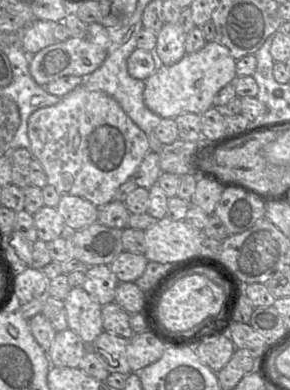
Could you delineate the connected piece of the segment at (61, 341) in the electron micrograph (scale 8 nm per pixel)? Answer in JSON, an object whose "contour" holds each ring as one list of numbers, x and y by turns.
{"contour":[[71,329,57,331,47,351,52,366,78,368,88,345]]}

